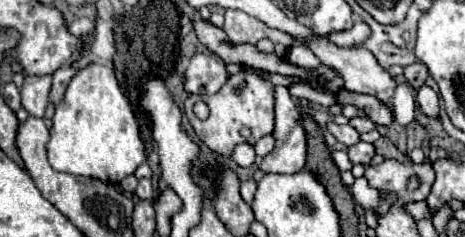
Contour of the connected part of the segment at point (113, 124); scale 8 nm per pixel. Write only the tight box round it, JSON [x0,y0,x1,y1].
[47,64,147,184]

